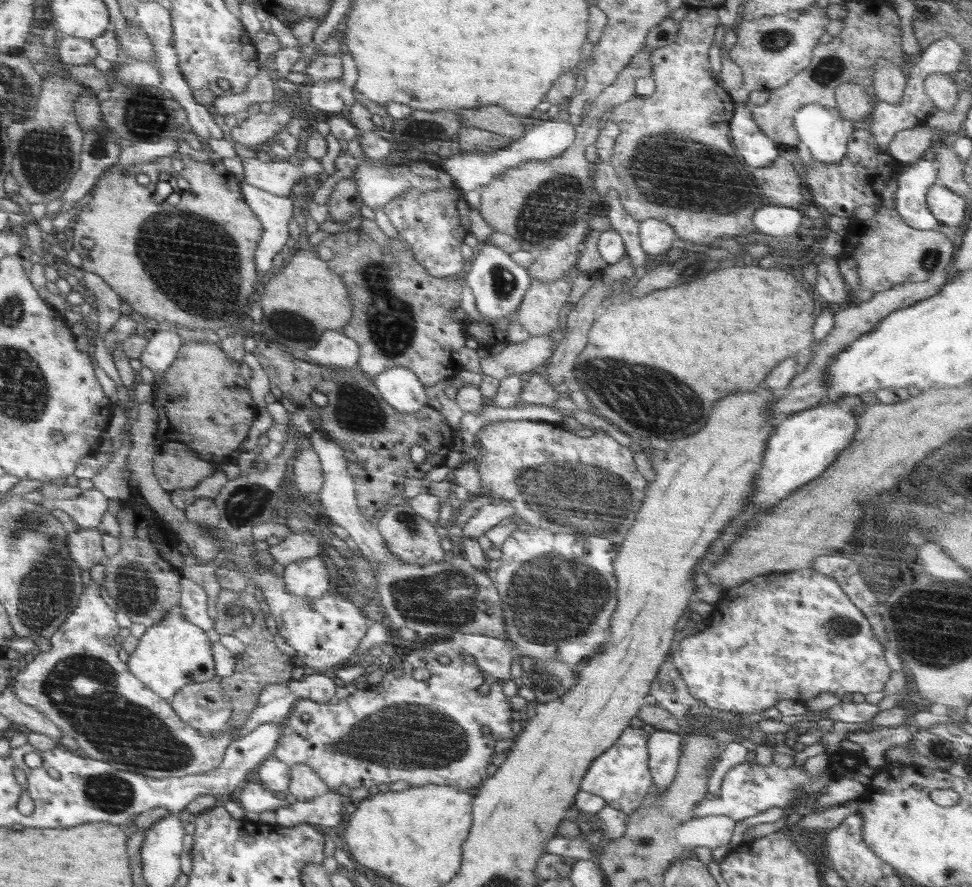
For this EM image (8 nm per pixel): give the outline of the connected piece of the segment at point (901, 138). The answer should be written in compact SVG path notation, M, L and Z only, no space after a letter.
M918 126L896 132L889 142L887 153L903 166L916 162L922 158L926 148L930 148L934 132L928 126Z

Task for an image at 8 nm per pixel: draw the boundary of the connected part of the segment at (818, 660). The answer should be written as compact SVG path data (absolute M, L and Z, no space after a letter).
M809 568L797 571L774 572L774 574L770 574L770 578L768 576L758 576L752 582L748 580L742 586L738 585L727 589L726 594L718 602L712 604L712 606L714 608L706 629L681 639L678 648L673 653L674 666L680 671L689 694L693 696L697 704L702 704L710 709L717 709L719 711L756 713L776 706L780 700L787 699L804 703L806 700L816 698L822 692L828 692L841 698L846 693L850 693L857 698L861 698L869 693L884 690L886 681L892 676L892 670L884 657L885 648L874 634L868 619L855 604L852 604L851 599L848 598L848 595L840 588L838 582L831 576L814 572Z

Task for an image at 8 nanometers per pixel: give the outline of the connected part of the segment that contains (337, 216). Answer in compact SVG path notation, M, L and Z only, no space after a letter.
M351 176L340 180L329 195L327 204L331 206L329 213L332 221L336 223L350 222L353 219L352 215L358 213L363 205L355 180Z

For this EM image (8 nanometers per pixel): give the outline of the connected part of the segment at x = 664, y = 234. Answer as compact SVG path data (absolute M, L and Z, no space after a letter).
M656 218L640 223L640 245L650 258L666 253L678 239L675 229L666 221Z

